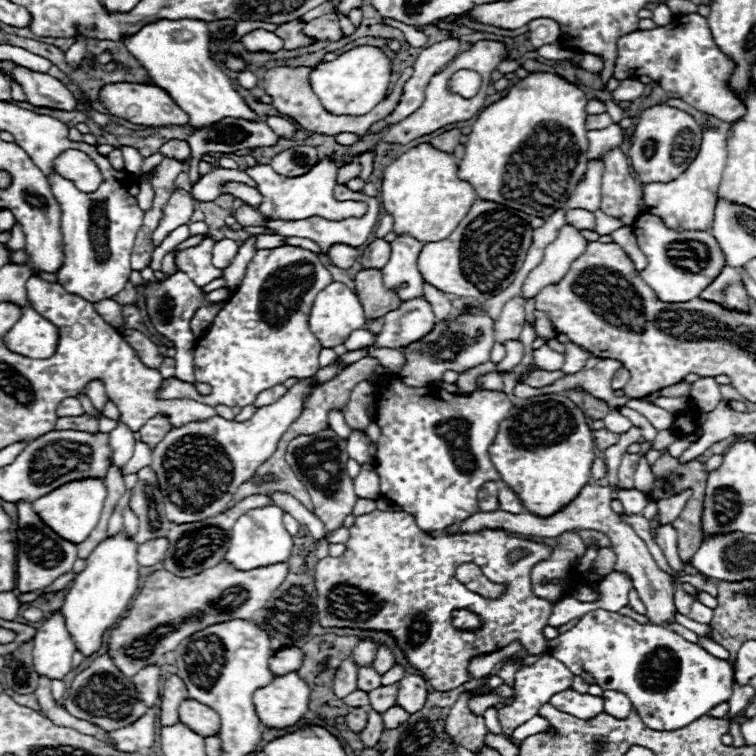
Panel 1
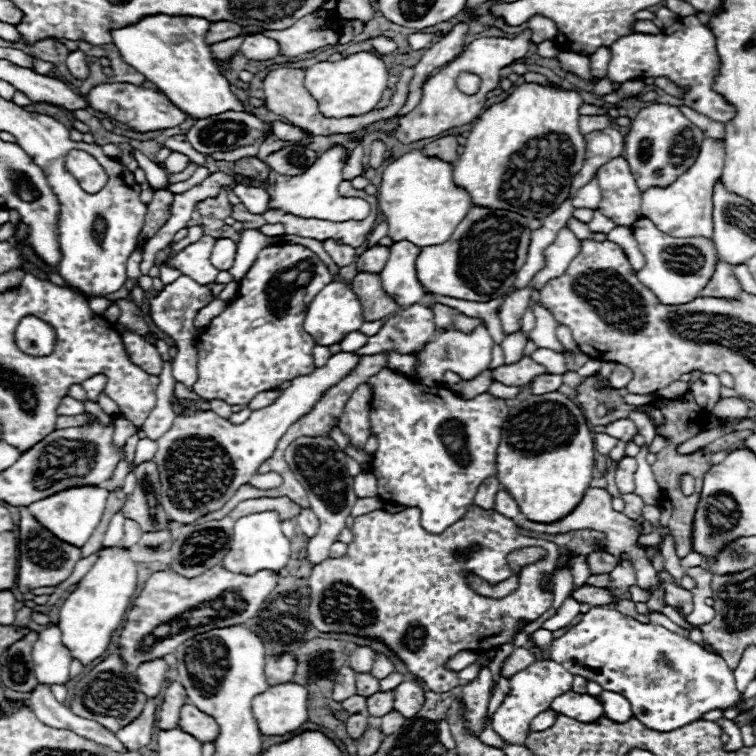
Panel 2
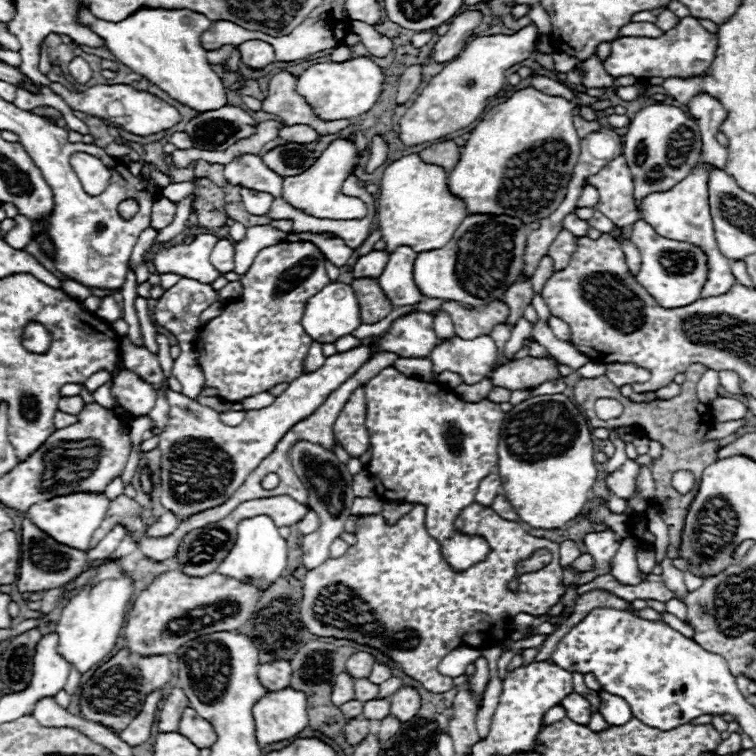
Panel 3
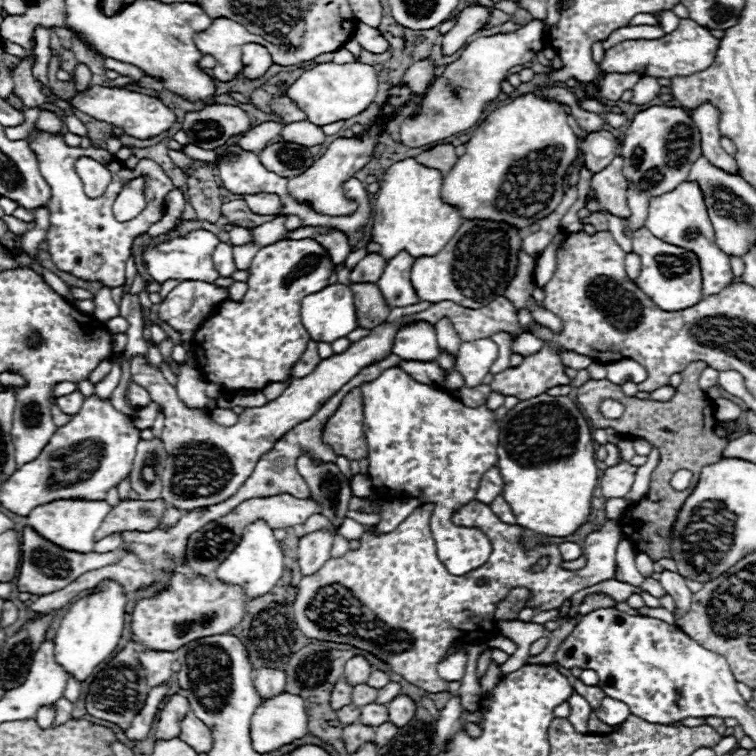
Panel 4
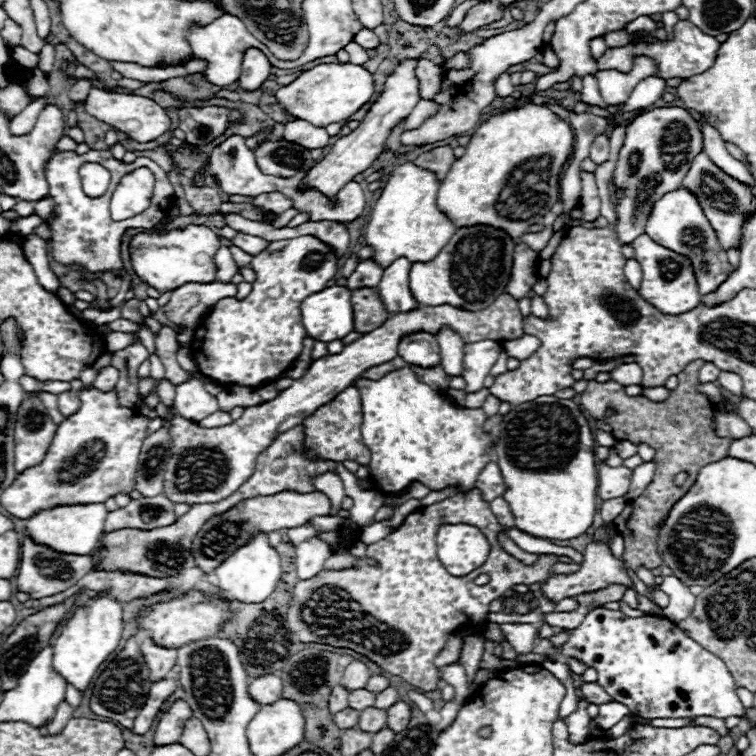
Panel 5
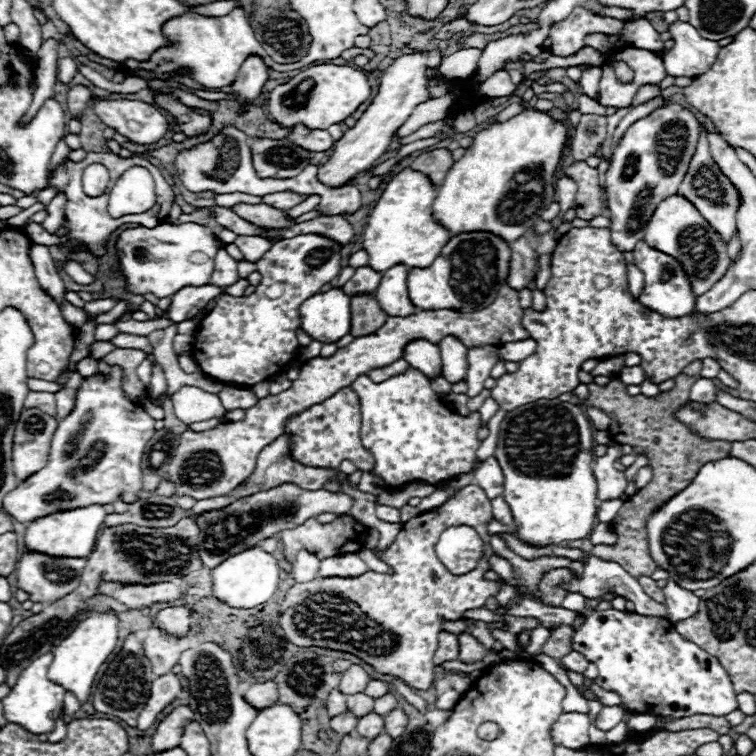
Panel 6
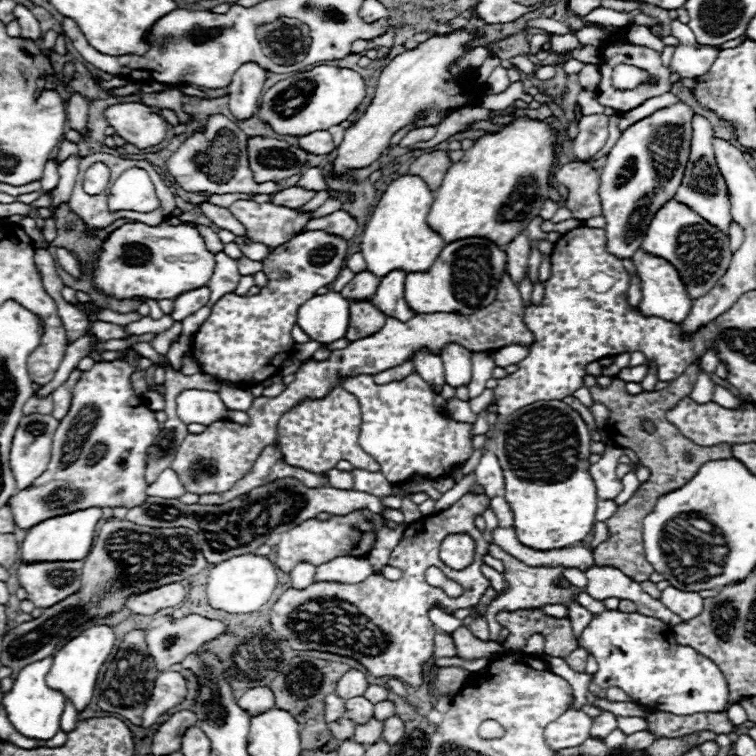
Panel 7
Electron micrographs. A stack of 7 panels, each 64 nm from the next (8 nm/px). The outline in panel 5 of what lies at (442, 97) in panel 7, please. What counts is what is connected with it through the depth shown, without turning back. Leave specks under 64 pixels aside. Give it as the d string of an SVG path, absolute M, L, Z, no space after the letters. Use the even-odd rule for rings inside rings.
M404 60L402 64L398 64L398 68L394 70L394 74L390 74L386 78L386 86L384 92L380 94L380 98L372 104L370 112L366 114L366 118L362 120L360 128L356 128L354 132L350 132L348 136L338 138L330 152L310 168L310 172L304 176L302 184L304 186L312 186L316 190L320 190L322 194L328 194L328 198L336 198L336 194L344 188L344 184L348 180L352 180L356 174L364 172L382 152L386 138L390 134L390 130L402 120L406 118L412 108L418 104L420 94L418 94L418 80L414 76L414 68L416 68L416 60Z

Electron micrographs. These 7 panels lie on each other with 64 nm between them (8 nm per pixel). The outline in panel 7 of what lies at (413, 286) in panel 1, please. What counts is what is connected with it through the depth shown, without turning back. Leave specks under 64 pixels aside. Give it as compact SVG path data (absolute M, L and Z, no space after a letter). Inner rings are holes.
M392 270L380 280L380 286L372 298L374 304L380 310L384 310L384 314L398 320L408 320L414 316L414 312L408 308L404 300L404 280L406 280L404 270Z

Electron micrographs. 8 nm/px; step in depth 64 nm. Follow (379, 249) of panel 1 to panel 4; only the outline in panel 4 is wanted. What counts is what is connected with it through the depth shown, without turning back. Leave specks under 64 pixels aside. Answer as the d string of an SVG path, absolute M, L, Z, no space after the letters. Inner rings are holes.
M368 254L354 266L350 280L352 282L376 282L382 276L384 266L386 266L386 260L380 254Z

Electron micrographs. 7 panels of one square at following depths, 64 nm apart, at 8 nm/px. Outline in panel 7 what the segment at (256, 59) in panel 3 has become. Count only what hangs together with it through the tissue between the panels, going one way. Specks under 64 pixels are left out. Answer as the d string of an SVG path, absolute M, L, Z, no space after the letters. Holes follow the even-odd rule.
M246 62L236 70L228 86L230 88L228 98L230 98L230 112L238 120L246 120L258 110L264 82L266 82L266 70L260 68L256 62Z

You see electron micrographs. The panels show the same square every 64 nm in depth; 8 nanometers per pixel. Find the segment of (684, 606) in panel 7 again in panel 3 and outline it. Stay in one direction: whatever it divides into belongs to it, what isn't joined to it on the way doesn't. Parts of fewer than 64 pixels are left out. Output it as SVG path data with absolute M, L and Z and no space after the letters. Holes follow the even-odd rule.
M664 558L662 560L662 576L666 580L666 586L670 590L674 590L680 598L684 598L688 594L686 586L684 586L684 578L682 578L682 570L678 570L674 564L672 564L672 558Z

